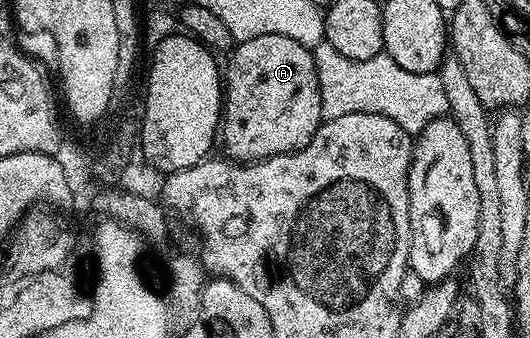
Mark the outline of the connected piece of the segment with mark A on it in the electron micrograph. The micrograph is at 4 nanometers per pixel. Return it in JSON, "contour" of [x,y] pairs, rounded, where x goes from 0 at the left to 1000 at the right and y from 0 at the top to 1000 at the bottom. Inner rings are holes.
{"contour":[[[485,104],[468,121],[449,124],[434,148],[432,166],[436,166],[436,183],[425,192],[425,296],[417,325],[417,417],[421,405],[421,429],[428,438],[426,462],[451,482],[472,482],[502,476],[506,464],[521,464],[532,453],[558,453],[562,441],[575,438],[613,355],[606,328],[606,269],[598,246],[592,154],[581,136],[560,127],[560,115],[545,115],[545,104]]]}

